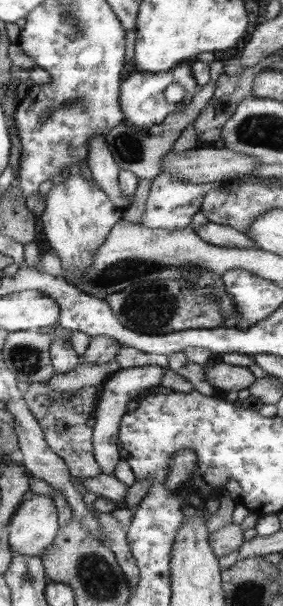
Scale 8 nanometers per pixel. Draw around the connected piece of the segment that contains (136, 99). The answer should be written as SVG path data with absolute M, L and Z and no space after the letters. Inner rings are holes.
M186 64L185 66L175 67L173 70L166 70L159 73L141 72L134 70L125 82L121 83L121 107L125 113L128 125L151 128L154 125L162 126L165 120L174 112L182 111L190 106L194 95L201 91L197 85L196 76L193 74L193 68ZM178 83L182 85L186 96L180 103L168 103L165 99L165 90L170 84Z

